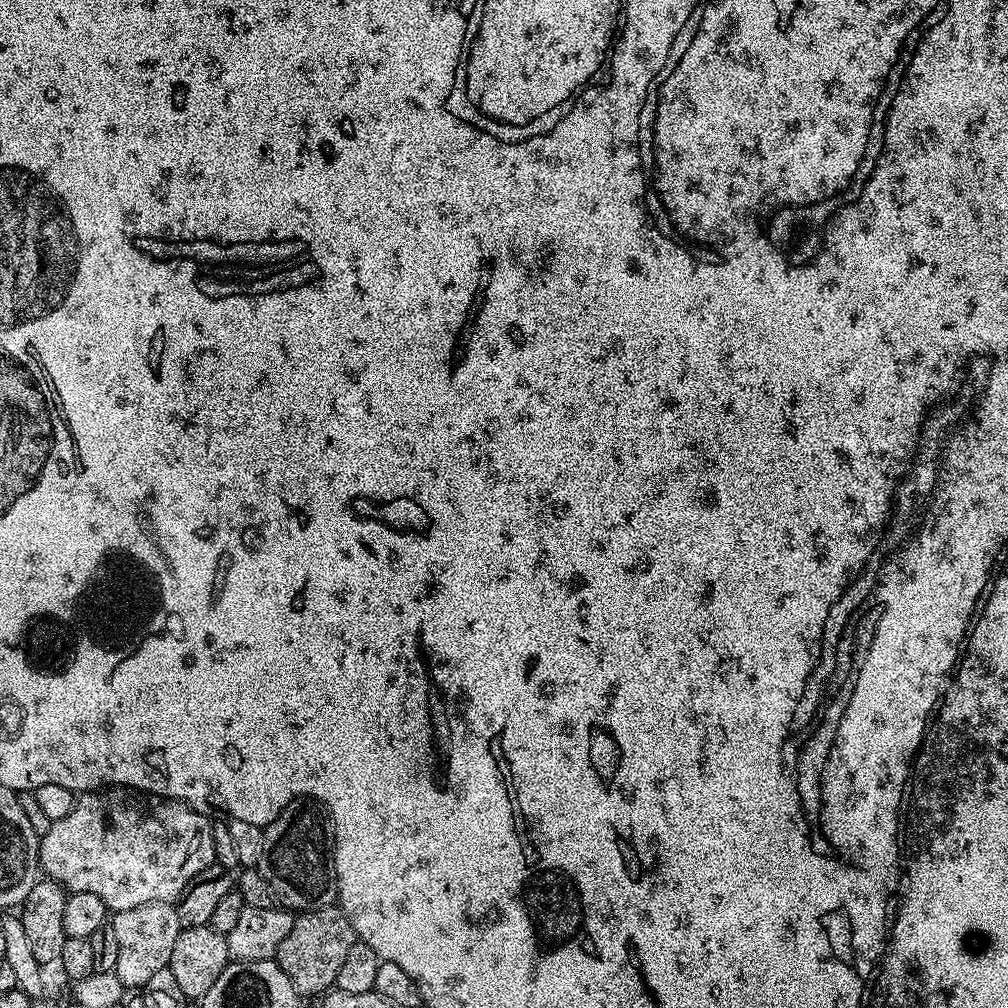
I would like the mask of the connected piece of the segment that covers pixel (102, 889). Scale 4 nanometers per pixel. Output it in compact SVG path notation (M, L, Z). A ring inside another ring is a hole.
M108 786L103 790L97 790L94 792L85 792L79 797L74 806L74 810L70 810L70 814L66 814L66 818L58 818L52 822L50 830L46 830L46 834L40 837L40 867L42 869L43 875L50 880L57 880L61 886L66 889L69 893L73 892L85 892L86 894L95 894L97 898L102 898L102 902L106 902L109 913L121 912L122 910L134 910L134 906L146 906L146 902L166 902L171 904L179 900L180 895L186 891L188 885L196 879L197 876L202 875L208 868L213 867L216 864L216 855L214 854L214 838L212 837L212 820L209 819L205 813L196 812L189 804L182 804L178 800L169 800L163 796L149 796L143 792L138 792L135 790L125 790L119 786Z

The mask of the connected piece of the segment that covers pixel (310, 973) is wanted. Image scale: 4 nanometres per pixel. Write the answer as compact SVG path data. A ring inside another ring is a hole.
M339 907L319 908L299 913L293 919L290 934L286 934L282 946L278 946L274 959L301 997L319 997L335 985L346 953L357 942L354 926L350 926L346 914Z

